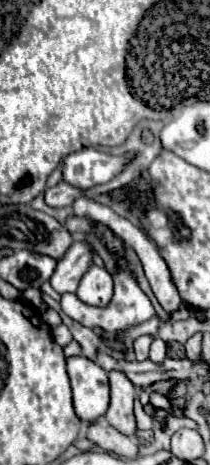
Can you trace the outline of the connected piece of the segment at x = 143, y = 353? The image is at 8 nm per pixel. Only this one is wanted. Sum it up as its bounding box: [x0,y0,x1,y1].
[135,335,153,361]

